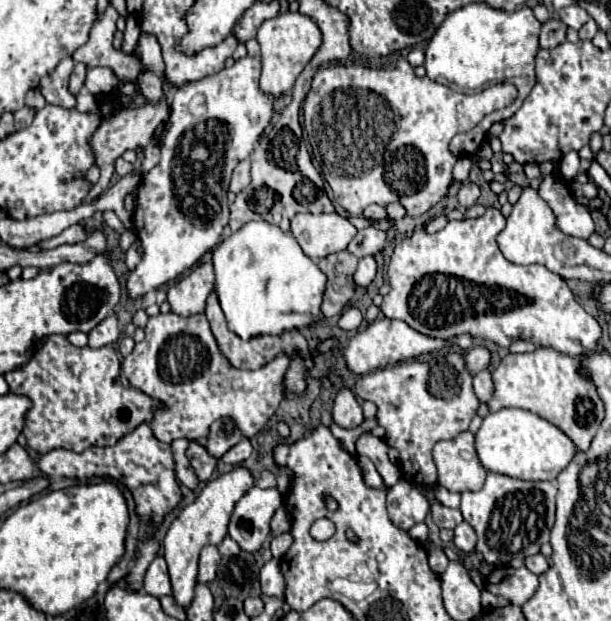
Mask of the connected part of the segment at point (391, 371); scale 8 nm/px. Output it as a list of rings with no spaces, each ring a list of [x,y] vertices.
[[[456,352],[436,356],[430,362],[402,362],[364,374],[356,380],[354,392],[358,398],[378,406],[376,420],[386,430],[384,442],[400,452],[402,472],[420,488],[436,486],[438,476],[432,460],[432,446],[468,430],[480,404],[472,390],[472,376],[464,364],[464,356]]]

